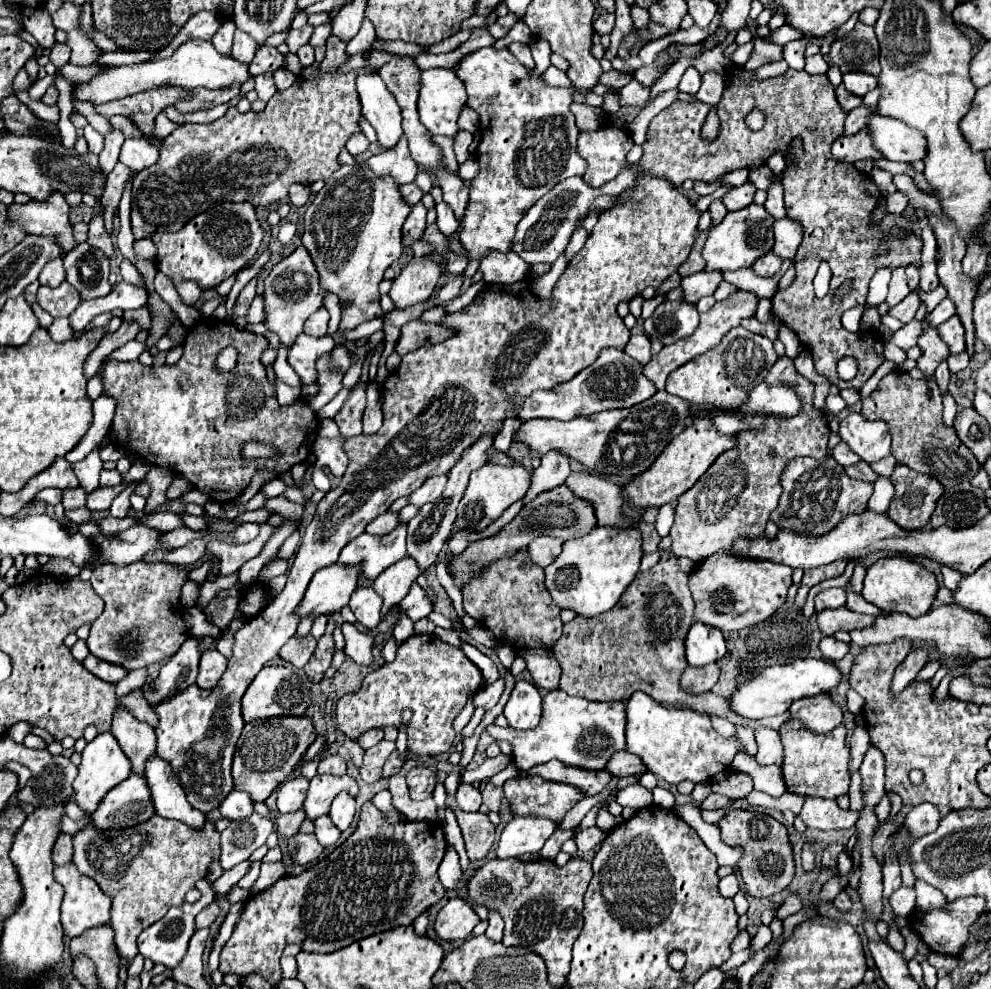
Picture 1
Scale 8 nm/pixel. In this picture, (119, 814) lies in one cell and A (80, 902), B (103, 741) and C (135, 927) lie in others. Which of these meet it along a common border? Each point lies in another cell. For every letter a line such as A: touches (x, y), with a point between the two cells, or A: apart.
A: apart
B: touches (108, 792)
C: touches (123, 827)

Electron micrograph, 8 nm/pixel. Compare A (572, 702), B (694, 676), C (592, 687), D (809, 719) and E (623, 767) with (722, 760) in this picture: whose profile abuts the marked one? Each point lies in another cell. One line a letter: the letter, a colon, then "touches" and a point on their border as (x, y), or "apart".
A: touches (625, 726)
B: apart
C: touches (644, 693)
D: apart
E: touches (638, 757)

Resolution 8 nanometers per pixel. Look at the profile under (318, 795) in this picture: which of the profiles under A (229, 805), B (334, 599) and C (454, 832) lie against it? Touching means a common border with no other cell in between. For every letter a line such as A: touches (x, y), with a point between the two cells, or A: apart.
A: apart
B: apart
C: apart

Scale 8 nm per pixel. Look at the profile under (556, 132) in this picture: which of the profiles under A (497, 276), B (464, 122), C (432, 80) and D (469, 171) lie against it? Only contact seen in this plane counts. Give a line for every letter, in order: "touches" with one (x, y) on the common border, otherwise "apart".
A: touches (489, 253)
B: touches (477, 116)
C: touches (463, 84)
D: touches (478, 167)

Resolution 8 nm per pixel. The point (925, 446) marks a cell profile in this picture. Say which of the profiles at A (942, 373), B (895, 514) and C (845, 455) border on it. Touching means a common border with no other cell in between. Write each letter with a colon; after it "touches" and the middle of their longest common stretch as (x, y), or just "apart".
A: touches (938, 387)
B: touches (922, 473)
C: apart

